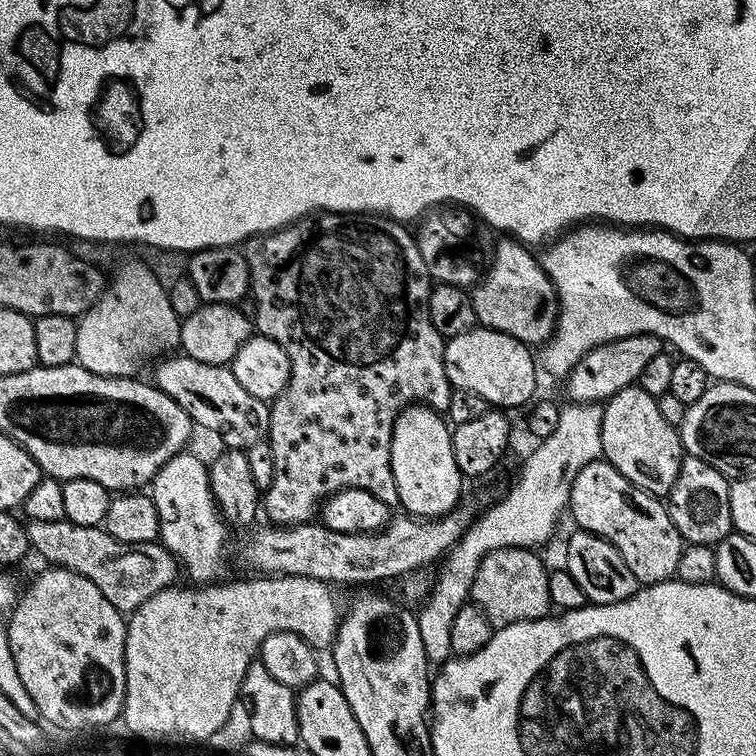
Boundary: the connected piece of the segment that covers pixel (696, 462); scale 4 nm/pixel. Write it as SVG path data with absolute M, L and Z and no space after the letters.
M685 455L681 459L678 478L674 478L674 486L666 497L666 507L670 522L674 522L678 534L687 543L715 546L734 530L730 518L729 477L697 456Z

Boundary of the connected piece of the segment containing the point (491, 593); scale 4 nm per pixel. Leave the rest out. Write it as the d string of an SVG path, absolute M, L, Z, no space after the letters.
M503 547L486 554L472 583L471 599L480 605L492 628L505 628L520 621L545 619L551 611L549 569L533 549Z

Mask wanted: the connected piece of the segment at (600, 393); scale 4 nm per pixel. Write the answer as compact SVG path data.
M650 334L627 336L606 342L594 350L587 352L578 363L572 367L566 377L568 383L568 397L572 402L586 404L600 404L617 396L622 390L633 387L639 381L642 369L658 358L660 352L665 351L664 341Z

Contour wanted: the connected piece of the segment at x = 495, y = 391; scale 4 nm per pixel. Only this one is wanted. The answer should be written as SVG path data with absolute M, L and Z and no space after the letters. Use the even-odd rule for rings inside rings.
M477 326L451 337L445 343L446 374L453 388L474 390L474 394L482 394L490 406L513 410L524 403L527 405L537 395L538 360L532 357L532 352L529 345L518 342L518 338L510 338L510 334Z

